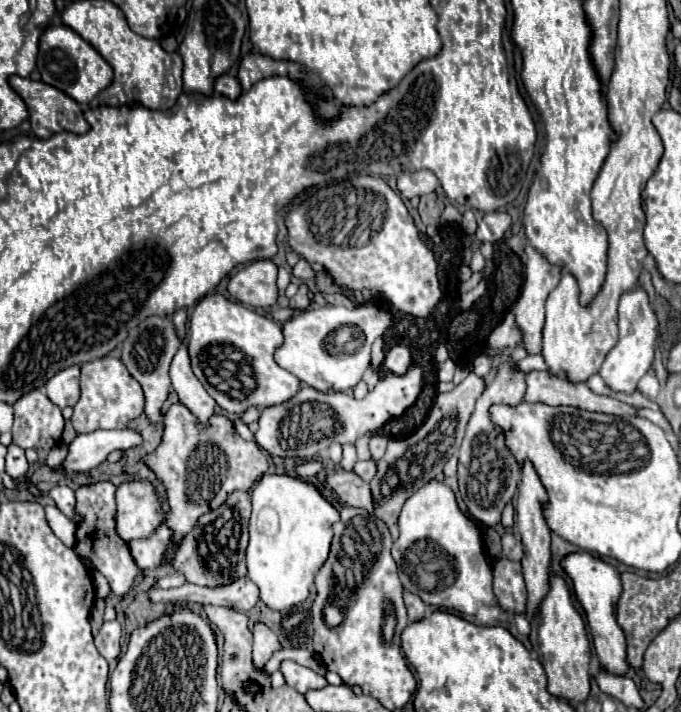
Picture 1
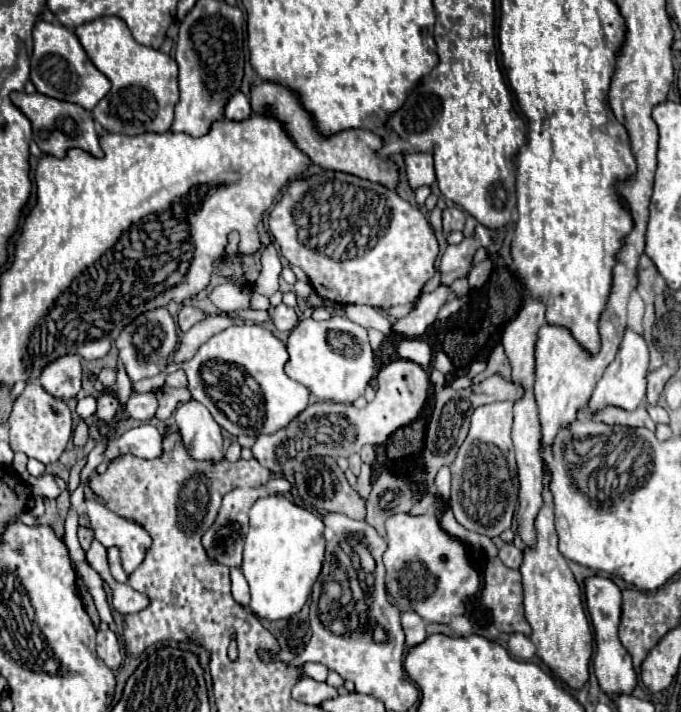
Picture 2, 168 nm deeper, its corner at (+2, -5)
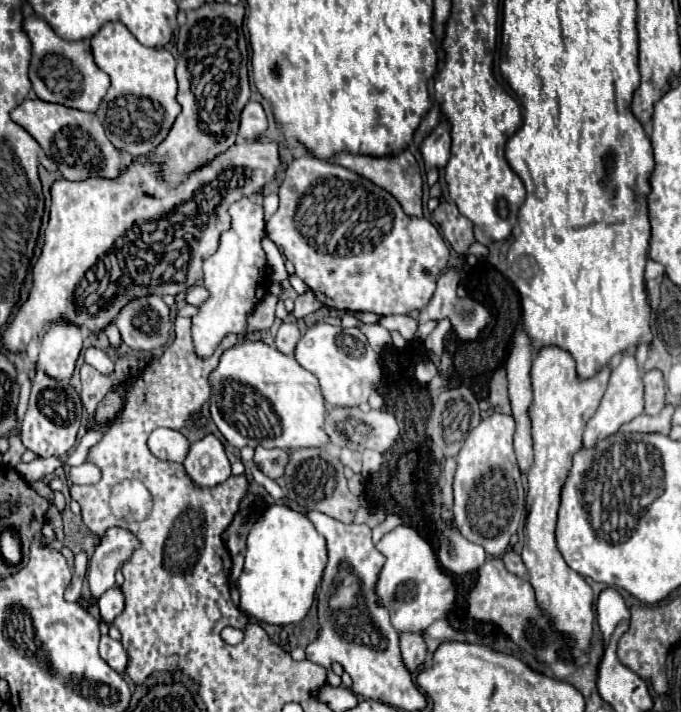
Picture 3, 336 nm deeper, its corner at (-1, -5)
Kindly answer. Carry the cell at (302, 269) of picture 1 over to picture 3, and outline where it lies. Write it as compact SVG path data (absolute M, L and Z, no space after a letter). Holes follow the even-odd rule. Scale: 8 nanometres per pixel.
M307 291L305 295L297 297L297 301L295 301L295 309L293 309L293 315L295 315L297 319L301 319L301 317L305 317L305 315L317 311L317 309L321 309L321 303L315 299L313 291Z

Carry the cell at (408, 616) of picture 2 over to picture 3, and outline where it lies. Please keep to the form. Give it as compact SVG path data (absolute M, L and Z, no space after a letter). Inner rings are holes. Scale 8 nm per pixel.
M403 633L401 635L401 657L409 673L417 673L427 655L427 647L421 633Z

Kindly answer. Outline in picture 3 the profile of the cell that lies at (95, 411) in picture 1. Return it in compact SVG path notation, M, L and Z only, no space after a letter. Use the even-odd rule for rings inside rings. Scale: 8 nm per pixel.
M89 347L85 351L85 363L93 365L95 369L99 369L103 373L111 373L111 369L113 369L113 359L105 351L101 351L97 347Z

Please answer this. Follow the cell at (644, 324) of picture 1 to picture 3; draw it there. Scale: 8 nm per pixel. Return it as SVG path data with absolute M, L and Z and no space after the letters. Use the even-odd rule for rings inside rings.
M631 351L631 353L625 353L621 357L617 367L613 367L607 391L601 399L601 405L587 423L587 429L585 429L585 435L583 435L583 447L593 449L595 441L601 441L601 439L607 439L607 437L615 435L623 423L629 423L631 419L635 419L641 413L643 413L643 381L641 381L639 369L637 369L635 355Z

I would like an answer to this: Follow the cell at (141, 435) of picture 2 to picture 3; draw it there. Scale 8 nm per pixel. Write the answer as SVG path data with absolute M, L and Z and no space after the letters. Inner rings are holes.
M155 429L149 437L149 449L163 461L183 463L189 453L189 439L175 429Z

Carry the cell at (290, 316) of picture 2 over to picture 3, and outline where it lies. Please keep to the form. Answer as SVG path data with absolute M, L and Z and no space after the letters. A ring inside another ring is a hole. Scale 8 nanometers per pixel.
M283 321L281 327L279 327L279 331L277 331L277 337L275 337L275 347L277 347L281 353L285 353L285 355L293 355L299 337L301 337L301 335L299 335L297 325L291 323L291 321Z

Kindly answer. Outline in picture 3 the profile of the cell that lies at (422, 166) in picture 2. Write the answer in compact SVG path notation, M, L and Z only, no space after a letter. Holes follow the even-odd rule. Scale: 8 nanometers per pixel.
M443 119L433 133L421 143L421 155L425 159L425 169L439 167L443 169L451 155L451 123Z

